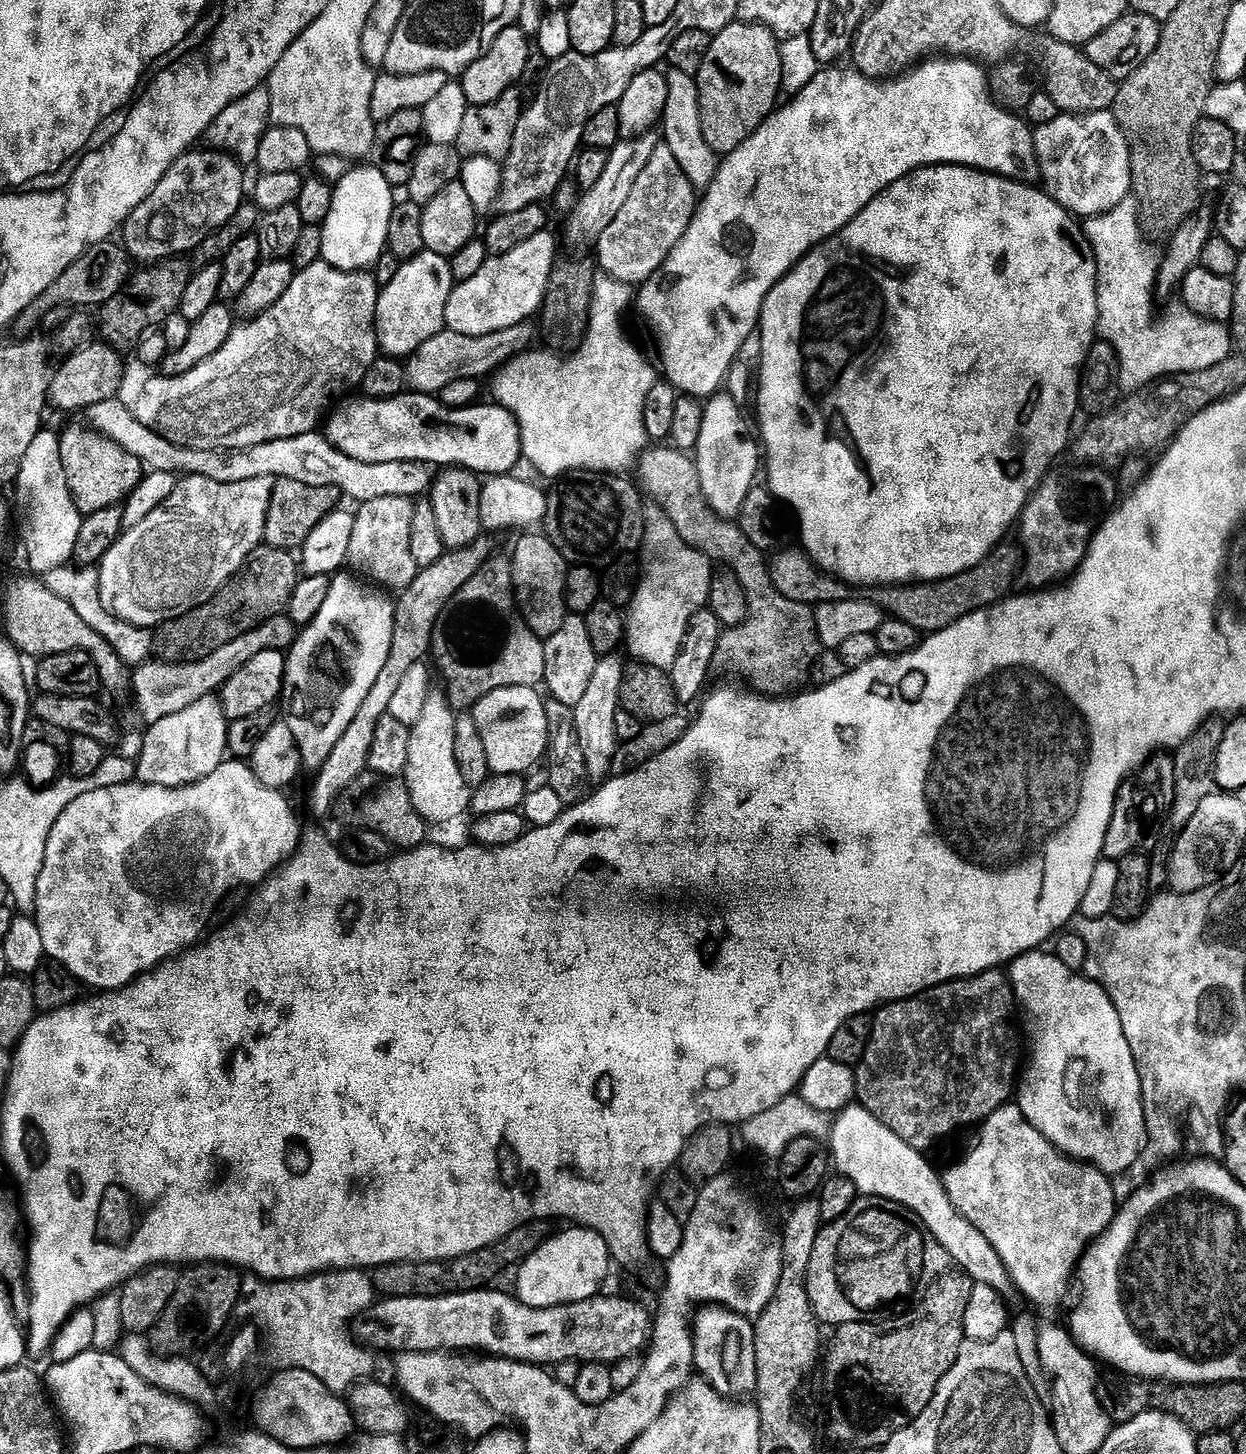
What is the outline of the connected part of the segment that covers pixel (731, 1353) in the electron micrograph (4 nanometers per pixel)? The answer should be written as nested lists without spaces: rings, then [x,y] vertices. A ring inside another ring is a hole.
[[[704,1306],[695,1313],[692,1330],[692,1358],[694,1368],[711,1388],[727,1396],[751,1393],[756,1386],[756,1329],[747,1316],[740,1316],[723,1306]]]

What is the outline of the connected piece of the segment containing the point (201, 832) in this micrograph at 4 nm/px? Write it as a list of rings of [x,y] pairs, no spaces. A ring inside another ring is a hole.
[[[235,758],[225,759],[224,764],[218,766],[218,770],[214,770],[214,774],[181,788],[167,788],[139,782],[109,788],[95,786],[89,788],[89,792],[84,792],[73,800],[71,797],[65,803],[59,818],[52,824],[46,842],[46,858],[42,862],[42,874],[34,885],[38,890],[34,919],[38,930],[42,930],[45,957],[61,964],[69,976],[75,978],[81,985],[89,984],[92,990],[115,992],[116,989],[124,988],[133,980],[137,980],[145,972],[151,972],[165,960],[171,960],[173,956],[178,956],[193,947],[205,935],[204,927],[210,922],[213,923],[216,908],[224,901],[225,896],[239,889],[240,883],[252,884],[251,886],[263,884],[291,857],[302,834],[301,829],[298,830],[296,826],[292,808],[284,797],[287,795],[281,790],[270,790],[262,786],[251,767],[245,761]]]

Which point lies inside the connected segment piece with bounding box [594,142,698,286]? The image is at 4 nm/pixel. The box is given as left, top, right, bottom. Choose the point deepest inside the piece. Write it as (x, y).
(660, 208)

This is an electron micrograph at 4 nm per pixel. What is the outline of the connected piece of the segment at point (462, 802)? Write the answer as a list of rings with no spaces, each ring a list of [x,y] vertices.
[[[434,690],[428,696],[426,710],[422,710],[422,718],[418,718],[416,724],[411,725],[410,755],[406,757],[406,770],[402,777],[408,788],[410,802],[414,804],[414,810],[430,826],[436,824],[448,824],[451,820],[459,818],[463,812],[467,813],[472,806],[472,789],[469,788],[466,778],[462,778],[462,772],[458,770],[457,759],[454,758],[454,726],[457,713],[448,703],[445,693]]]

